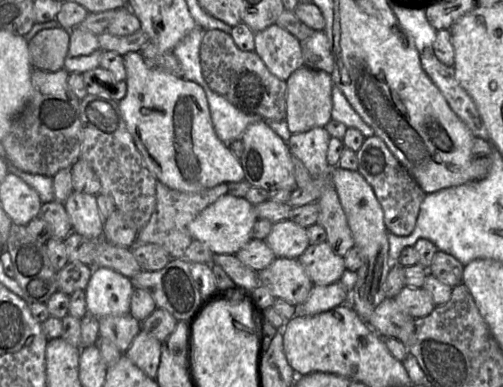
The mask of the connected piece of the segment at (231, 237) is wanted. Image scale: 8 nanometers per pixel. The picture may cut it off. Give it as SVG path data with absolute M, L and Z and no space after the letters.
M222 195L190 222L190 235L193 240L205 244L214 254L236 254L252 239L253 226L258 219L254 206L244 197Z

